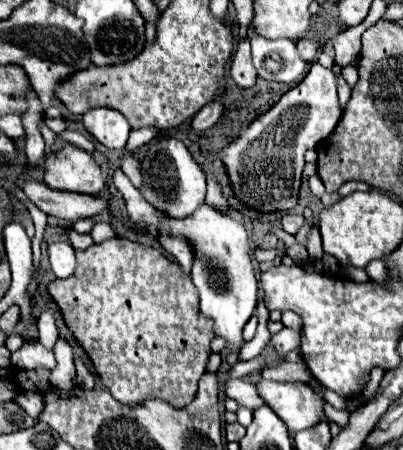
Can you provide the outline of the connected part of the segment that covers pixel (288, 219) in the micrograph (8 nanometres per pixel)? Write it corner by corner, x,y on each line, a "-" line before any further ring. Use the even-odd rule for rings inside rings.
285,214
283,216
283,230
287,232
287,234
297,234
299,232
299,228
303,226
303,222
305,222
305,218
301,216
301,214

